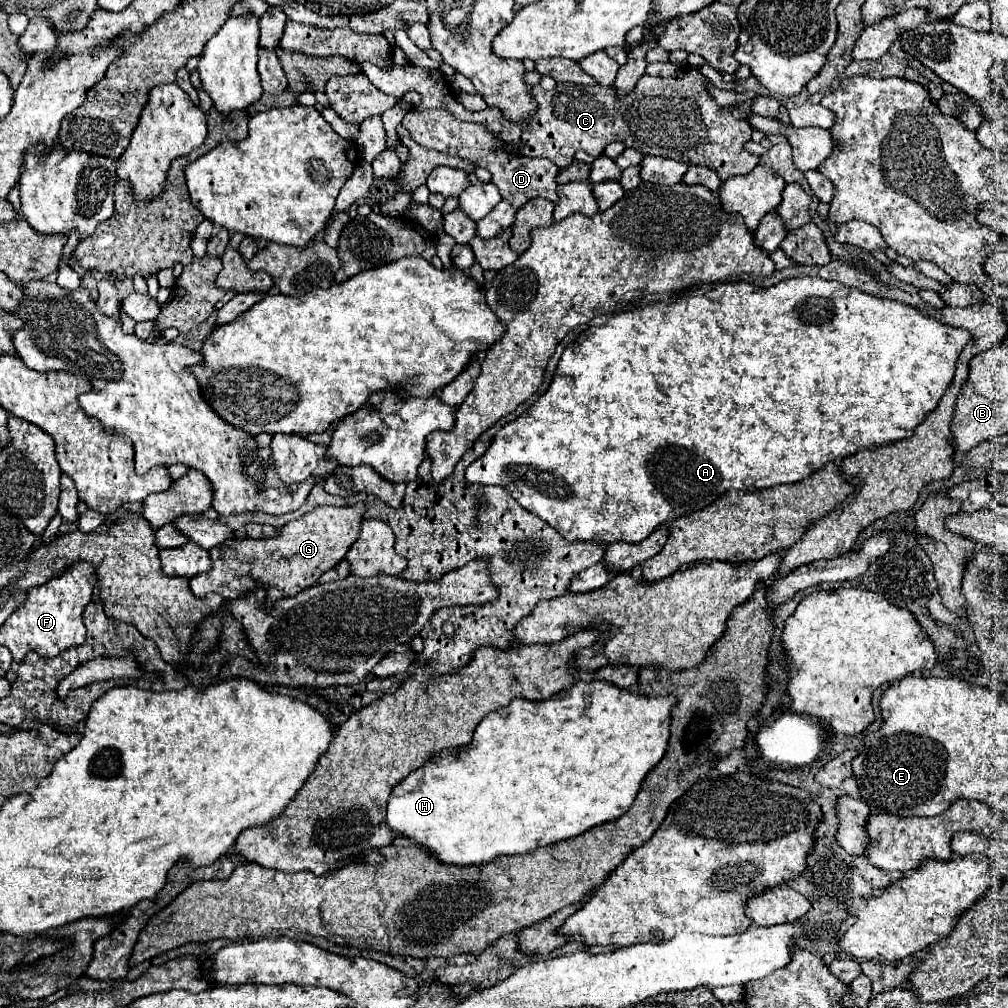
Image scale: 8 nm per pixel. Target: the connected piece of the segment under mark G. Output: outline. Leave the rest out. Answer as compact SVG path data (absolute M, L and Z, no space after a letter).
M363 502L353 506L317 506L309 514L283 526L283 530L275 532L273 538L229 538L223 546L209 550L213 570L191 578L191 592L199 598L209 592L217 592L231 600L245 590L267 584L267 604L281 596L293 596L297 590L313 586L327 568L345 558L351 544L359 538L365 512L367 506Z

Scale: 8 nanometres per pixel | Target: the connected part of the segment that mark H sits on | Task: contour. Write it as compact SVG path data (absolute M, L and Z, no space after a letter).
M577 680L569 690L563 690L549 700L533 702L525 698L513 698L509 706L487 714L479 726L475 728L475 736L471 744L461 746L457 750L443 750L437 752L433 758L429 758L419 770L413 770L407 778L395 784L391 790L389 802L387 802L387 826L391 832L397 832L403 838L413 840L417 846L425 848L431 858L435 858L441 864L449 866L469 866L469 864L487 864L493 862L499 856L513 856L513 854L527 854L539 846L555 844L559 840L567 840L571 836L583 834L587 828L593 828L597 824L617 820L623 816L629 806L633 804L641 782L645 774L663 758L667 740L669 740L669 722L671 722L671 706L675 704L675 696L639 696L637 692L621 690L605 680L593 680L583 682Z

